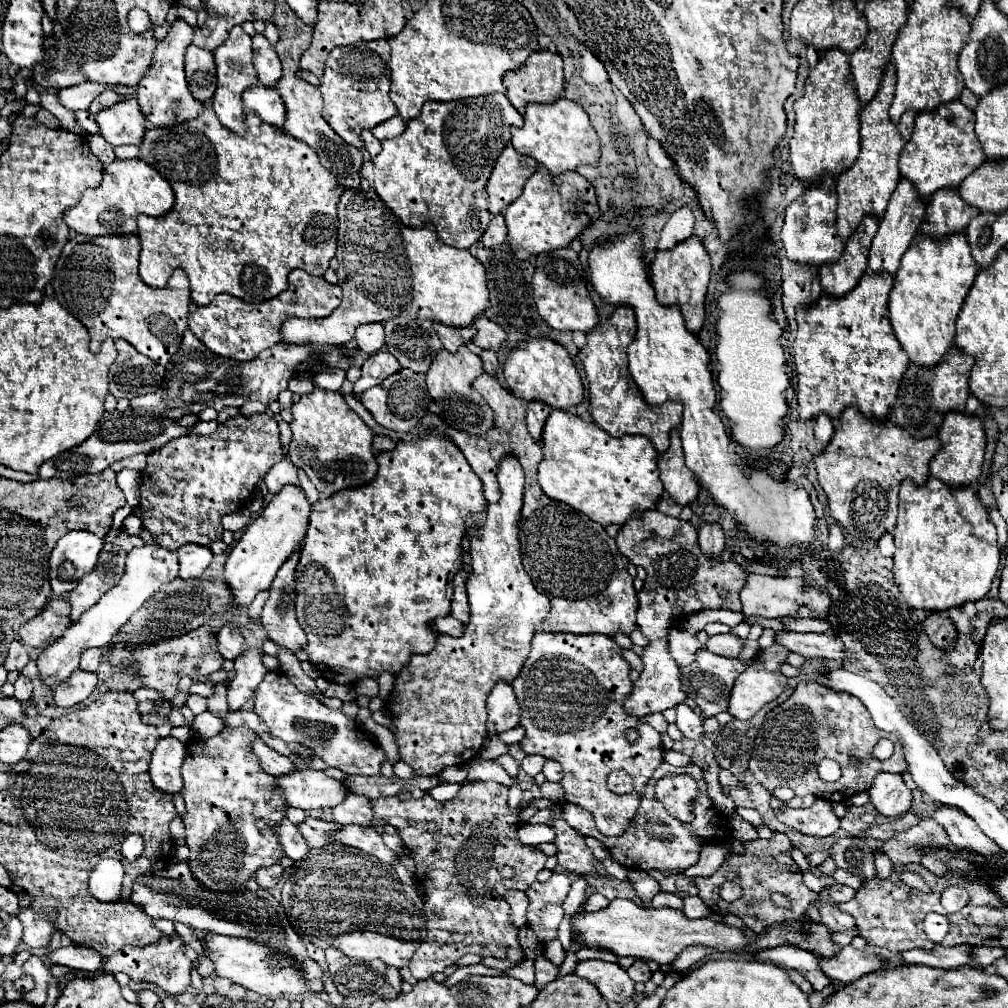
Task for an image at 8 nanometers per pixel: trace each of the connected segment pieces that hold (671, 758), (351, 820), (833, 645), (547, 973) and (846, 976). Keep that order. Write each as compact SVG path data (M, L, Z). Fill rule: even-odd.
M668 750L668 752L664 754L664 760L666 760L668 764L672 764L672 766L690 766L690 764L694 764L694 758L684 756L684 754L680 754L680 752L674 752L674 750Z
M348 794L342 804L332 808L334 822L346 826L346 824L356 824L356 826L370 826L374 820L372 804L370 798L358 796L358 794Z
M776 632L776 642L806 658L846 658L846 648L834 634Z
M546 956L536 958L536 984L534 986L538 990L542 990L548 982L552 982L556 978L558 978L558 966L554 966Z
M854 946L842 948L834 958L820 958L820 968L824 974L840 984L850 984L866 974L878 972L886 962L868 950L856 950Z

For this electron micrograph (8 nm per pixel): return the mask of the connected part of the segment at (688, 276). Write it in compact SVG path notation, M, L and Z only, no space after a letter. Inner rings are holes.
M692 236L672 250L658 250L650 266L650 282L654 286L656 300L662 306L678 306L686 320L686 328L692 334L698 334L704 324L704 296L710 282L710 258L700 238Z

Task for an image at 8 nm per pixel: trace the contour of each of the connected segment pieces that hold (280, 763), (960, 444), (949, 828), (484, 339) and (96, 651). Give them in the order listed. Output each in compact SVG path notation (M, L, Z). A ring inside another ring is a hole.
M260 738L254 740L252 744L252 754L256 754L260 758L262 768L270 774L270 776L286 776L290 772L294 772L294 764L290 762L290 758L278 754L276 750L272 750L270 746L266 746Z
M948 412L938 432L938 438L942 442L942 448L930 462L930 474L946 482L948 486L966 486L976 482L976 478L982 472L984 448L986 448L986 434L984 434L982 420L966 412Z
M942 806L932 814L932 818L946 830L954 848L972 850L974 854L982 854L986 858L1000 854L998 844L994 844L994 840L990 840L962 810L954 806Z
M480 316L474 322L474 326L476 326L478 332L476 332L476 338L472 342L476 346L480 346L482 350L494 350L494 352L498 352L502 348L502 344L506 342L506 332L498 324L490 322L486 316Z
M88 648L88 650L82 654L80 668L86 670L86 672L96 672L96 670L98 670L100 656L102 656L102 650L100 650L100 648Z

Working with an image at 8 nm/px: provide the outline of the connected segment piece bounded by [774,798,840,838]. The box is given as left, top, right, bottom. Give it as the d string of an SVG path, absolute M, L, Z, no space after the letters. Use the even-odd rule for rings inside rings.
M818 798L810 808L806 810L776 810L776 818L790 828L808 834L808 836L832 836L840 828L840 818L834 814L832 804Z

